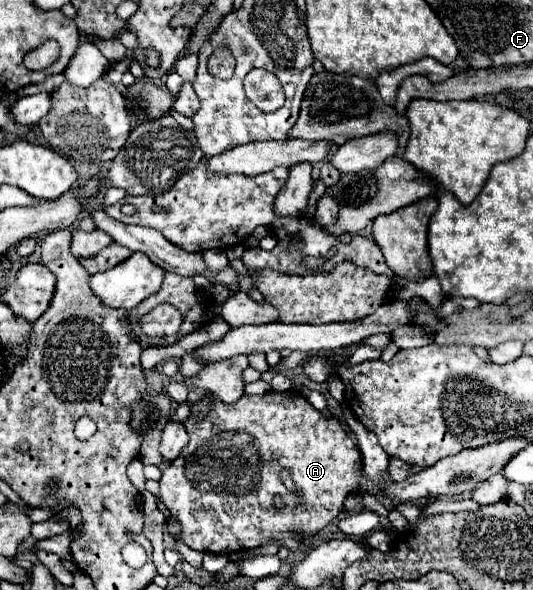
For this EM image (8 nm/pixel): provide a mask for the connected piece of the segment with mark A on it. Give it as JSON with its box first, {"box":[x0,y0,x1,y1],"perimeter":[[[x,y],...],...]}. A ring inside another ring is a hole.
{"box":[159,389,363,555],"perimeter":[[[289,389],[285,393],[277,393],[277,391],[267,391],[263,395],[249,395],[249,397],[241,397],[237,403],[223,403],[223,401],[217,401],[211,415],[207,419],[195,419],[193,415],[189,417],[189,421],[185,423],[185,429],[189,433],[189,443],[187,447],[181,451],[181,455],[163,471],[163,477],[159,481],[161,485],[161,501],[165,503],[165,507],[169,509],[171,517],[179,521],[181,525],[181,533],[179,533],[179,541],[183,541],[187,547],[195,549],[195,551],[201,551],[201,553],[219,553],[219,555],[231,555],[233,551],[243,551],[243,549],[255,549],[259,545],[265,545],[269,541],[275,541],[279,539],[281,541],[281,547],[287,547],[289,551],[297,551],[301,549],[303,545],[309,544],[311,537],[323,529],[327,523],[331,523],[339,513],[341,513],[341,507],[343,507],[343,499],[345,495],[349,495],[351,491],[357,491],[361,489],[361,469],[363,469],[363,463],[361,463],[361,451],[359,451],[357,445],[353,443],[353,439],[345,433],[341,421],[331,415],[331,417],[325,417],[321,411],[317,411],[301,393],[297,393],[295,389]],[[287,467],[291,469],[293,473],[293,481],[295,485],[299,487],[299,495],[295,495],[293,491],[285,489],[283,483],[279,481],[279,471]],[[275,495],[281,495],[285,497],[285,509],[279,511],[275,509],[273,505],[273,497]]]}

